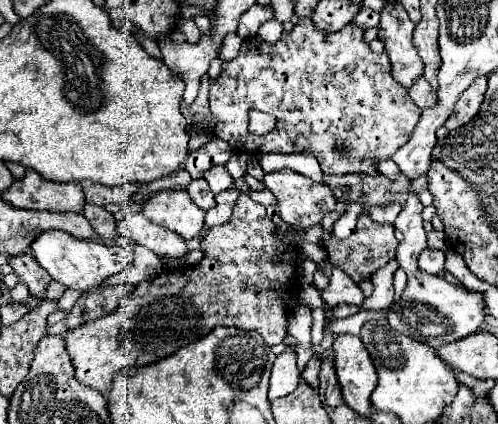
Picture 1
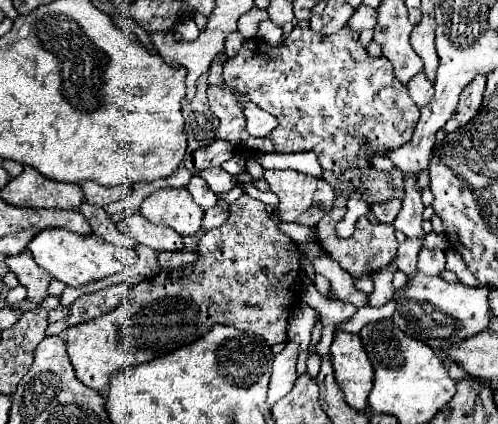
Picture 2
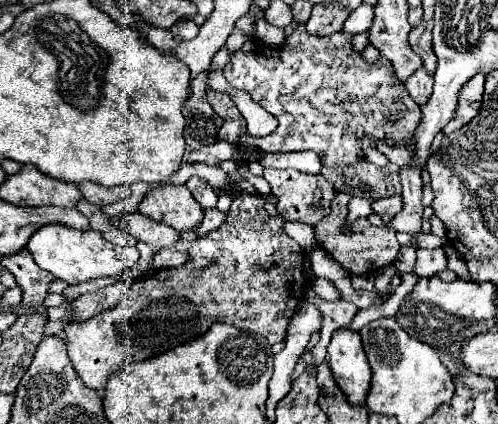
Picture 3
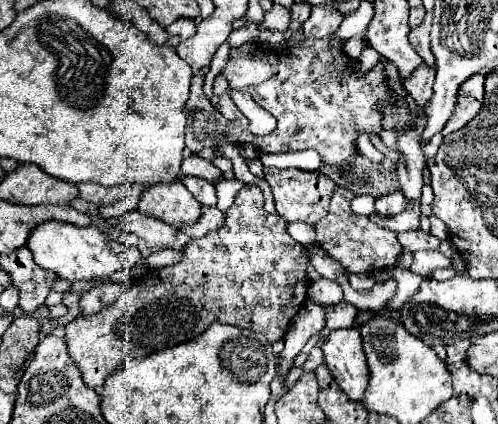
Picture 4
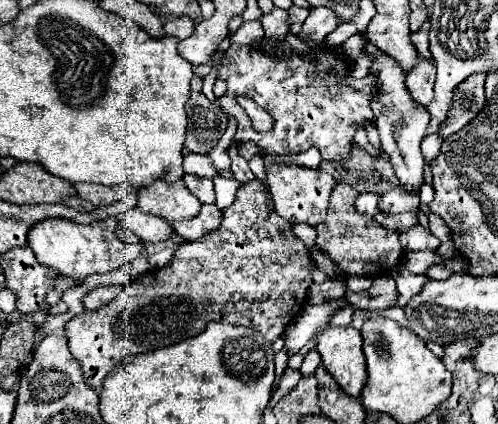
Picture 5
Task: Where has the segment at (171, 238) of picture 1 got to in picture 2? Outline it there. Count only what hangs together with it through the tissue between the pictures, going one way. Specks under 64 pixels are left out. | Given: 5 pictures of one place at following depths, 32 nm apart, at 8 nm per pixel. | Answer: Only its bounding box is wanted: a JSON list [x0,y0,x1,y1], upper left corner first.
[118,212,184,252]

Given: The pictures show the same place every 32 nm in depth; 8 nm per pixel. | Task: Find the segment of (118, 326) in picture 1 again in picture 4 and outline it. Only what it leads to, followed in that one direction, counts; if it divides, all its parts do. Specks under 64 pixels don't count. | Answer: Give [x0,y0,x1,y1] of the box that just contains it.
[64,186,308,392]

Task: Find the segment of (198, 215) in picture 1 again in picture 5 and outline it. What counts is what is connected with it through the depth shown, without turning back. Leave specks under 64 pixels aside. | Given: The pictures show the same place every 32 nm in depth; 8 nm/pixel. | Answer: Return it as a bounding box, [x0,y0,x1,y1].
[138,180,200,222]

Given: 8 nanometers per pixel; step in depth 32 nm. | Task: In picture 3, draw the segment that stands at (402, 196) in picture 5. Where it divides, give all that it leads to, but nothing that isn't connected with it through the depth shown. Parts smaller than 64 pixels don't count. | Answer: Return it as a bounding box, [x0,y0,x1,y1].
[372,196,402,222]

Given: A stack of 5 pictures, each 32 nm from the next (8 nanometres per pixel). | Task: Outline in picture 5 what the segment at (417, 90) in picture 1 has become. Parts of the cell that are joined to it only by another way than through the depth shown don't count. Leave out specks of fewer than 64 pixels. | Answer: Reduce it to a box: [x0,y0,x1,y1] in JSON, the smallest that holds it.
[406,60,436,104]

